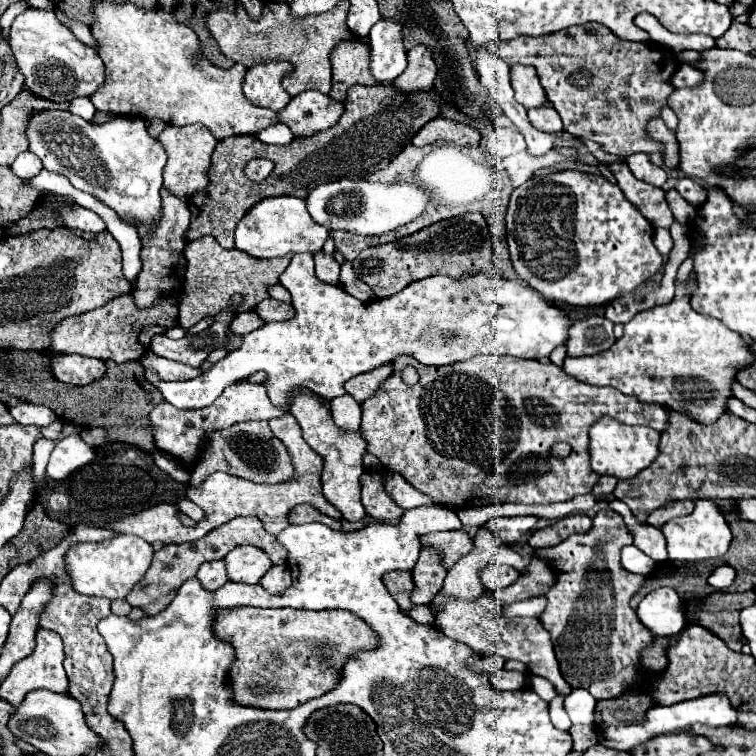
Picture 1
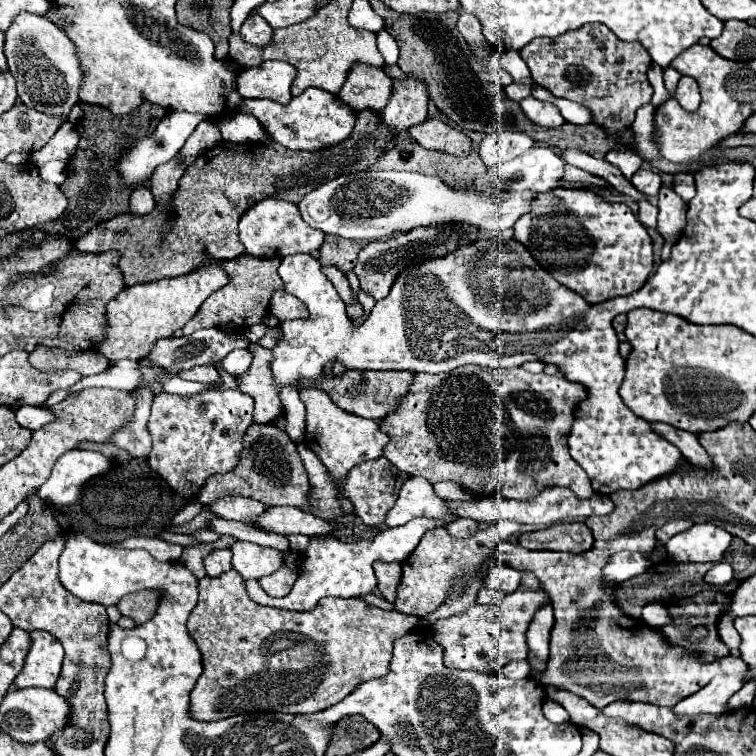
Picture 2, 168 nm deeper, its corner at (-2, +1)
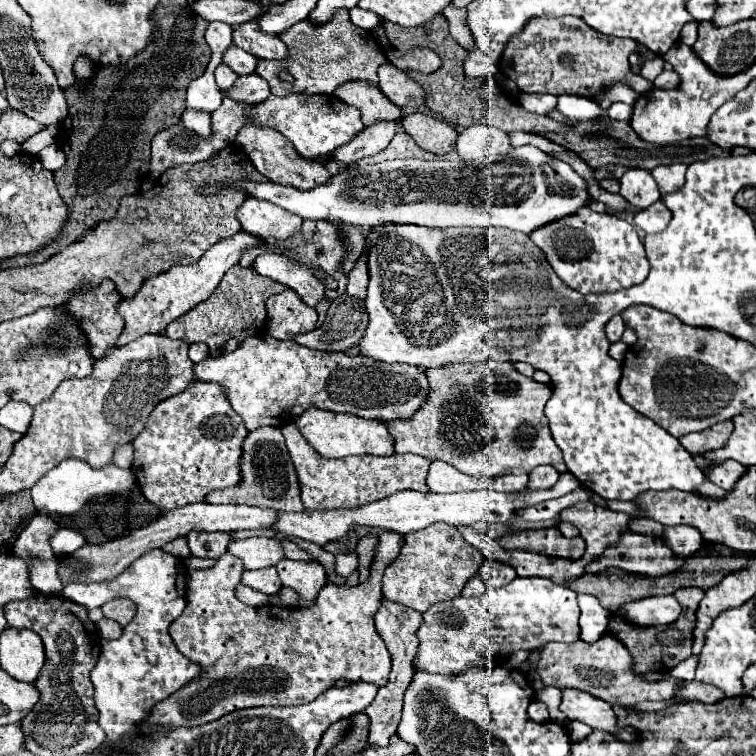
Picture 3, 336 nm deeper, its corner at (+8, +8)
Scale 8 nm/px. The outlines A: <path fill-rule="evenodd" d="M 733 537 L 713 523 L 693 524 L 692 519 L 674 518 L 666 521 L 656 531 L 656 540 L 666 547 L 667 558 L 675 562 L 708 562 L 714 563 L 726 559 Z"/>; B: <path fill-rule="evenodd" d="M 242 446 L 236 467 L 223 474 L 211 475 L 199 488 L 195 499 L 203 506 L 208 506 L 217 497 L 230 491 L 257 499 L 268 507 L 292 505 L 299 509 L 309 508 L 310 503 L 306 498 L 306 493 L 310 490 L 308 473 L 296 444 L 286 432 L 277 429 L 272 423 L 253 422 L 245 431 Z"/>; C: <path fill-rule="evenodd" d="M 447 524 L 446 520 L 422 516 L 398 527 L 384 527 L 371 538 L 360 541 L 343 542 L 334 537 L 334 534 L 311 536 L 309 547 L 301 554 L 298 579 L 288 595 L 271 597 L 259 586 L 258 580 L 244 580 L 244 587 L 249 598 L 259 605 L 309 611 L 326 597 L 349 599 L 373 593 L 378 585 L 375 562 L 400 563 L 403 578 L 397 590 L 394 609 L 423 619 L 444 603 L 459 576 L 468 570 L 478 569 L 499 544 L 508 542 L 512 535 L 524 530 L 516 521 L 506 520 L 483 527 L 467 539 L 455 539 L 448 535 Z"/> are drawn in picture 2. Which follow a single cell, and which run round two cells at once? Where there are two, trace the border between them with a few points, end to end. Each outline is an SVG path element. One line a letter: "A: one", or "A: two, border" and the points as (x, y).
A: two, border (694, 524), (673, 534), (663, 543)
B: one
C: two, border (445, 528), (438, 526), (429, 530), (419, 540), (412, 553), (401, 563)

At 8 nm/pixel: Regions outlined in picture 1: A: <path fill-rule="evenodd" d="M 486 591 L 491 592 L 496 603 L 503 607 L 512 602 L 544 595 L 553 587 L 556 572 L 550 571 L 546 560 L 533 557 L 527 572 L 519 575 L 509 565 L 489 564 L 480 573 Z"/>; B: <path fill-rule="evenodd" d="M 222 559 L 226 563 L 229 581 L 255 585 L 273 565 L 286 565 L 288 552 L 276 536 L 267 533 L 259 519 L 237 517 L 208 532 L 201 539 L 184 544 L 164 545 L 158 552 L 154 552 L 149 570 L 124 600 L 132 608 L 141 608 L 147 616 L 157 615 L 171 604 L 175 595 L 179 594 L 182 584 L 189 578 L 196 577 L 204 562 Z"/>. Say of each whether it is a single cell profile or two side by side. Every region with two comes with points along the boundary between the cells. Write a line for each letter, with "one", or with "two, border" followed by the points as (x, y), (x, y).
A: two, border (520, 575), (513, 583), (491, 592)
B: two, border (224, 559), (236, 545), (249, 544), (260, 547), (274, 564)

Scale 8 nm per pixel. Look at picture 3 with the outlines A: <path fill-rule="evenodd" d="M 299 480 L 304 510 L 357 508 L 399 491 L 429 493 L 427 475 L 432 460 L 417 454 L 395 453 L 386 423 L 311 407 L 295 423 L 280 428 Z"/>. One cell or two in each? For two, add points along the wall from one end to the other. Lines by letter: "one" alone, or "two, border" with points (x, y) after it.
A: two, border (294, 424), (306, 441), (325, 457), (335, 458), (351, 454), (387, 456), (394, 453)

